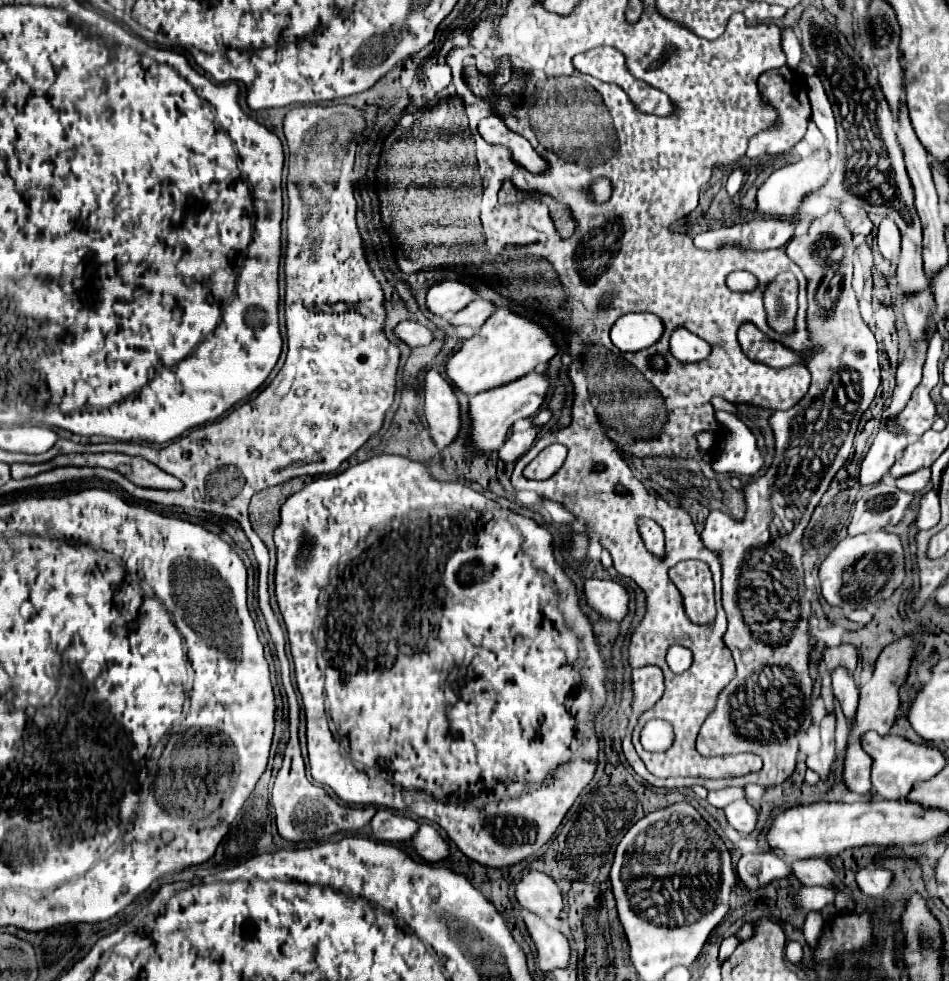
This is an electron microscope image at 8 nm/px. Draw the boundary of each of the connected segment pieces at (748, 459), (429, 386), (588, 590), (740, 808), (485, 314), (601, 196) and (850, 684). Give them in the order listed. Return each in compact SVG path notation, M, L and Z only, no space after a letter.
M717 410L717 420L727 428L727 444L725 450L719 452L719 456L713 462L713 470L717 474L745 474L753 476L757 474L765 458L761 456L757 448L757 440L749 426L741 422L737 416Z
M429 370L425 376L425 416L427 416L427 424L431 430L431 436L437 444L437 448L447 448L451 442L455 442L455 438L461 432L461 416L459 416L459 400L453 392L453 386L437 372L437 370Z
M591 578L585 582L585 594L589 606L599 610L607 620L621 622L629 614L629 592L615 580Z
M739 800L739 802L733 802L725 808L725 816L727 816L727 822L735 830L739 830L741 834L751 834L757 826L759 812L747 800Z
M473 300L467 308L457 312L449 322L455 326L481 326L485 318L489 318L495 312L495 304L491 300Z
M595 180L591 188L593 188L593 190L591 190L593 200L597 200L597 202L603 202L603 200L607 200L607 198L611 196L611 192L609 192L611 184L609 184L607 180Z
M837 668L833 674L833 694L835 698L841 702L841 708L843 708L843 714L849 722L849 726L853 728L853 716L857 712L857 702L859 702L859 690L851 678L851 674L843 668Z

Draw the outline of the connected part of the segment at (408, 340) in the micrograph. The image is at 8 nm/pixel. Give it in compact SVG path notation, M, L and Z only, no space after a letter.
M409 320L401 322L395 328L395 336L409 346L427 346L433 340L433 332L427 326L419 322L409 322Z

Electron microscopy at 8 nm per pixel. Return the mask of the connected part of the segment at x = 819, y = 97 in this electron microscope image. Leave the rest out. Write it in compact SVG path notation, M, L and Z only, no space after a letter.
M817 74L807 78L807 96L811 102L811 116L815 120L815 124L821 128L829 152L835 156L837 154L837 132L835 132L835 118L833 118L833 110L831 110L831 102L825 94L825 88L819 80Z

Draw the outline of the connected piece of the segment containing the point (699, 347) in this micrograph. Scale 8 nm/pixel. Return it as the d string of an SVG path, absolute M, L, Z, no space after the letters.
M679 328L671 336L671 354L681 362L699 362L711 354L711 344L689 330Z

